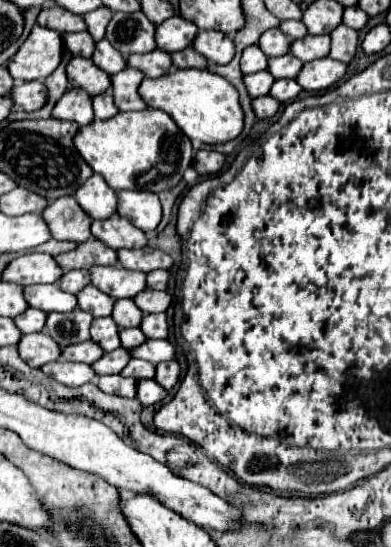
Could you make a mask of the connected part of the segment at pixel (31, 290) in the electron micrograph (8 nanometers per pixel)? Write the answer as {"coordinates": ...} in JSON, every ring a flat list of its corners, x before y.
{"coordinates":[[56,283,54,285,28,285,24,297,30,307,36,307,46,313,68,313,76,309,76,295,64,293]]}

